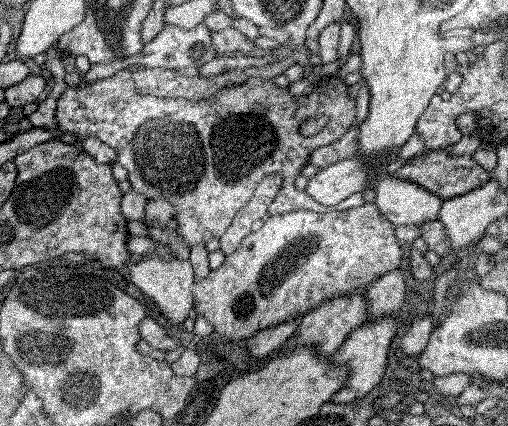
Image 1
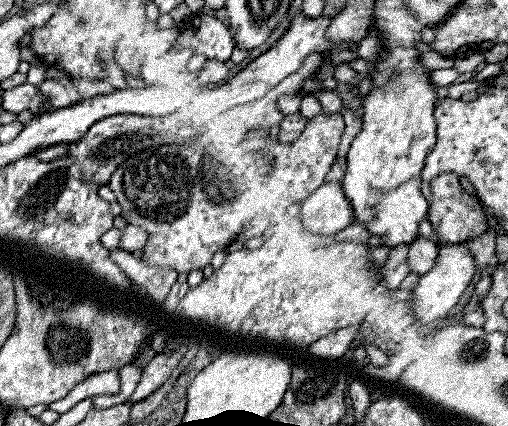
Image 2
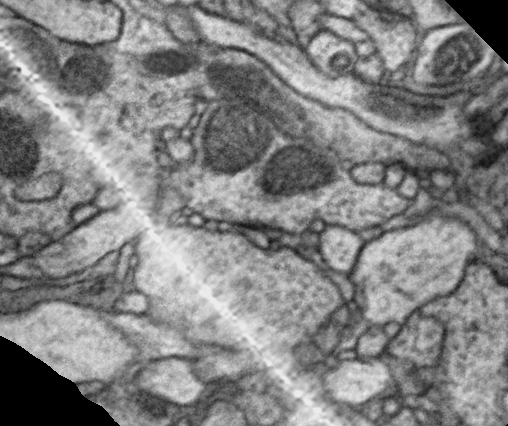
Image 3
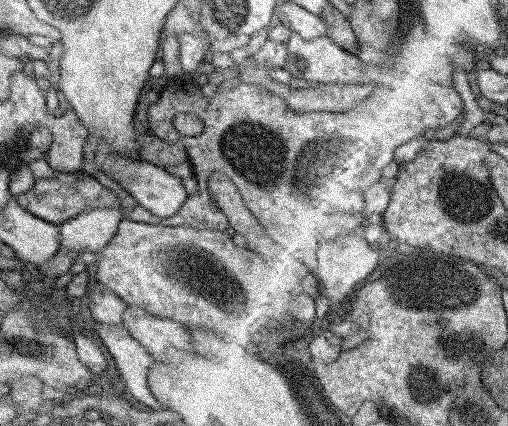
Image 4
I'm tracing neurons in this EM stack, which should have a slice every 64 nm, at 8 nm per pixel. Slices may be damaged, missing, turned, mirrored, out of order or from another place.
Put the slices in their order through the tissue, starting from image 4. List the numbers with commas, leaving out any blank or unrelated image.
4, 1, 2, 3

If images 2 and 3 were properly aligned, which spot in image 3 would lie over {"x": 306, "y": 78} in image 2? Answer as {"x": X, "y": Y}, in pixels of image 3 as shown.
{"x": 413, "y": 152}

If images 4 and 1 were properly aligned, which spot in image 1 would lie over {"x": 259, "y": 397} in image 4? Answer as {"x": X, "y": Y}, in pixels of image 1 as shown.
{"x": 248, "y": 410}

